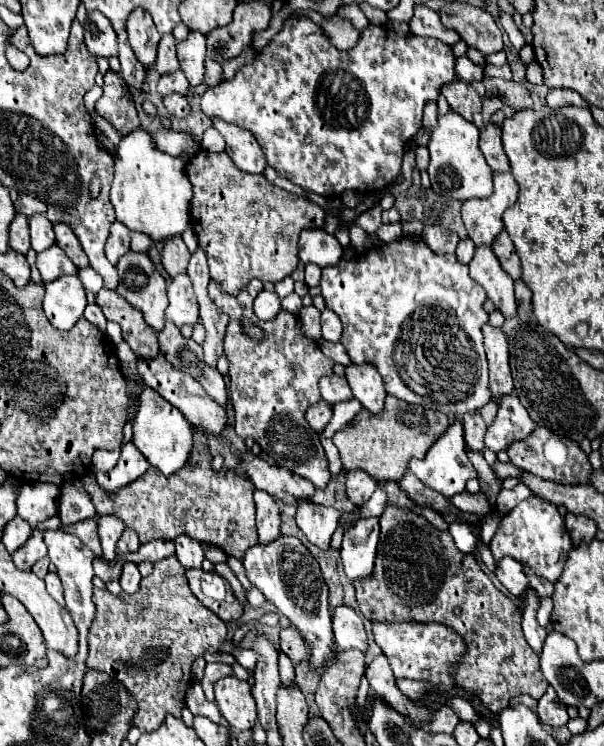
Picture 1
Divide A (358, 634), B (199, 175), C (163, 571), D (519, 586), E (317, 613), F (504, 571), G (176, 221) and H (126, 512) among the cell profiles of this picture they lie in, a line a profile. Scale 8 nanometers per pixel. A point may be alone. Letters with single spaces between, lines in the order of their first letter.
A
B
C
D F
E
G
H

